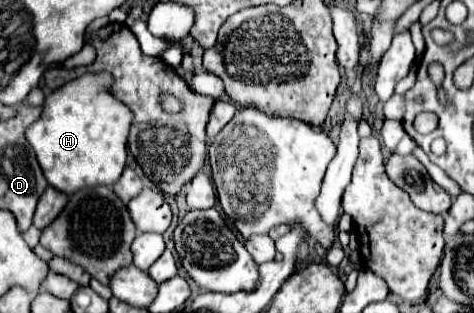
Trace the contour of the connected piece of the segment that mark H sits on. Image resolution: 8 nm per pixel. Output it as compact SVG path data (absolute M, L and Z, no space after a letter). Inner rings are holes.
M83 75L51 91L43 103L43 115L27 129L27 141L49 185L63 193L75 193L91 185L113 185L127 161L127 135L131 111L107 91L111 75Z

